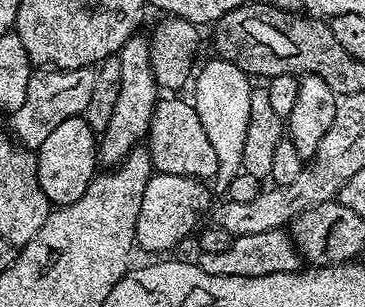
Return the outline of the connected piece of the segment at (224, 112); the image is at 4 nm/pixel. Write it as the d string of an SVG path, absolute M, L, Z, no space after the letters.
M221 58L206 63L195 75L192 87L194 96L192 103L202 122L202 128L217 153L219 172L214 182L220 192L227 191L235 176L240 174L244 165L246 131L250 120L250 100L252 99L253 83L237 65L230 64Z

